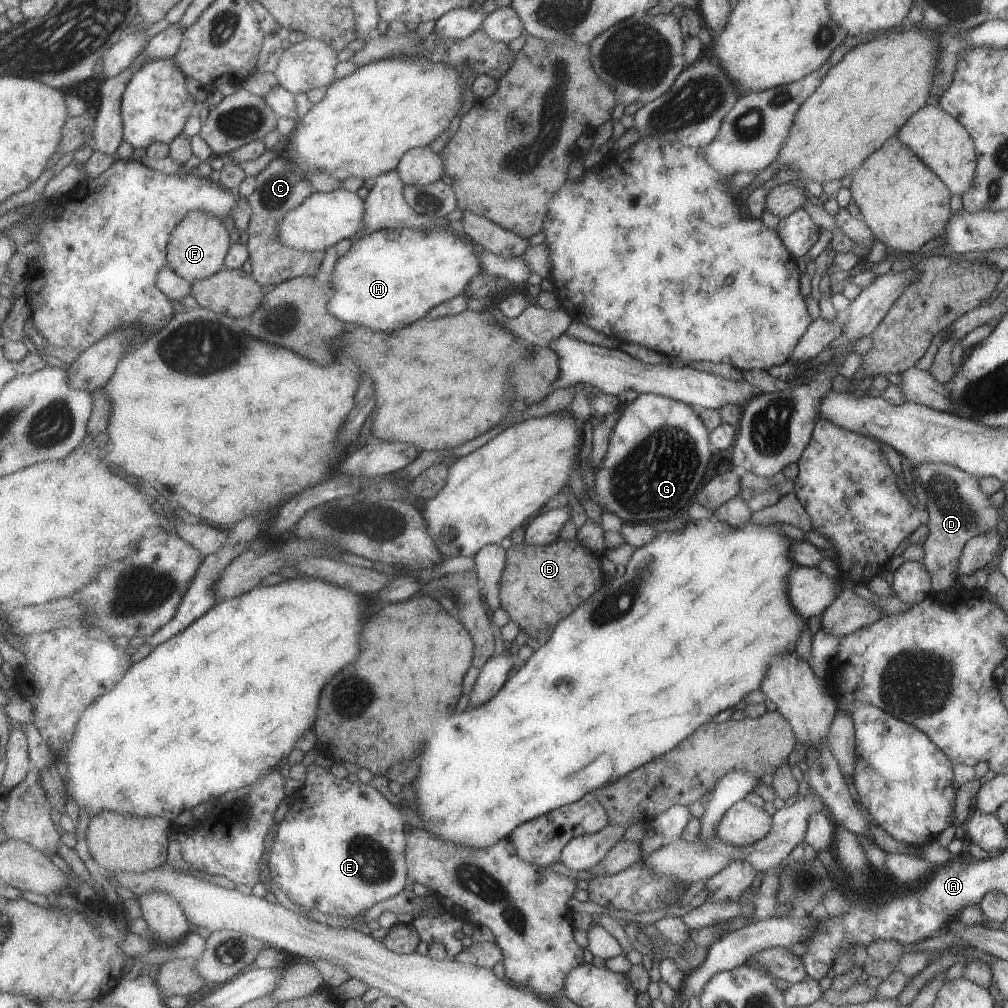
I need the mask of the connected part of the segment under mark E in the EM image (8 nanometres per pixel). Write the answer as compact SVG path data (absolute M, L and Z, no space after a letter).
M311 764L308 768L307 784L303 788L309 788L311 794L301 792L301 800L297 800L287 818L277 824L278 832L266 857L269 874L276 882L276 891L283 890L297 905L331 916L363 916L372 906L398 895L405 888L405 883L409 882L405 815L400 807L391 804L369 783L339 779L319 764Z

